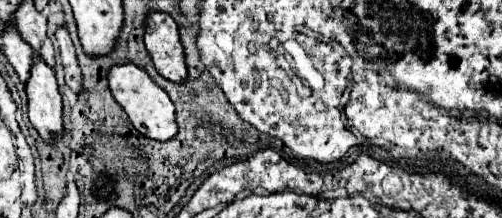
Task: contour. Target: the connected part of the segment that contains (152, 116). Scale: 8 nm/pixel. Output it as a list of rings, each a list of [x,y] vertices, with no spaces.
[[[132,61],[114,65],[108,71],[108,83],[110,83],[110,91],[116,99],[116,103],[126,111],[130,123],[142,135],[146,135],[150,139],[158,139],[158,141],[168,141],[168,139],[172,139],[172,135],[176,135],[178,127],[176,127],[176,117],[174,117],[174,105],[172,105],[170,97],[166,95],[166,91],[162,87],[158,87],[142,67],[134,65]]]

